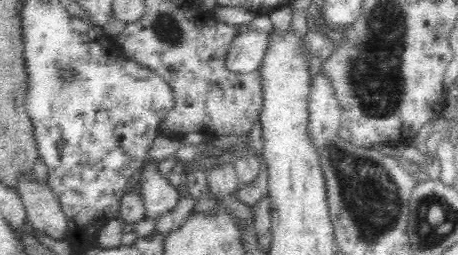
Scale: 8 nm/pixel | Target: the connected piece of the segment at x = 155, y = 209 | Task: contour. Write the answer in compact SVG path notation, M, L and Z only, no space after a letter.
M146 156L139 170L138 182L142 185L141 199L146 206L147 217L154 219L173 209L179 200L178 193L174 185L170 185L169 174L162 173L160 161Z

